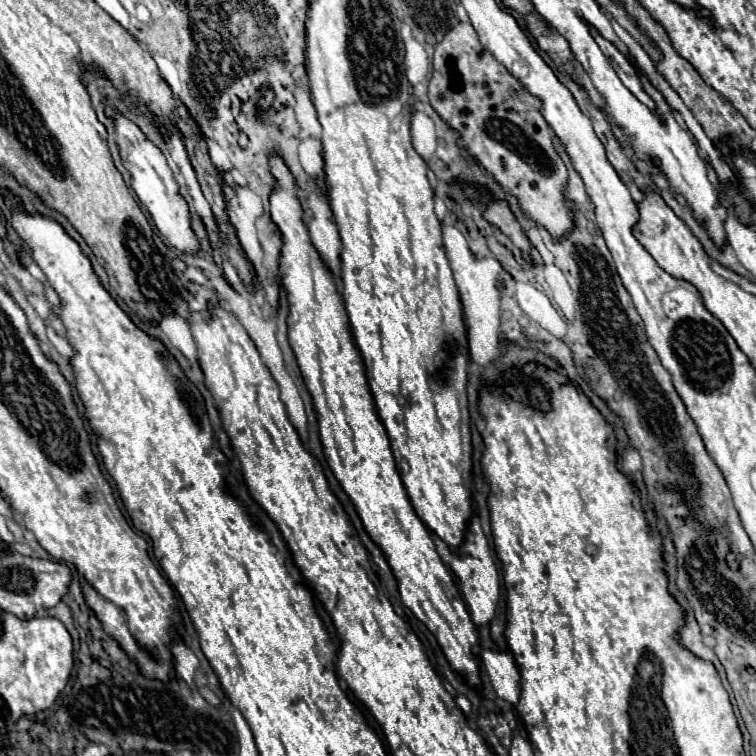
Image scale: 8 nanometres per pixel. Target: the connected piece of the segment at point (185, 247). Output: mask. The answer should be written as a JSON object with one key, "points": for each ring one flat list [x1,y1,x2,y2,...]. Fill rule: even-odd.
{"points":[[115,116,117,120,117,144,121,148,121,158,123,158,123,164,125,168,129,170,131,174,131,180,133,180,133,190,137,192,139,200,147,206,149,214,153,216,153,222,157,226,157,230,169,240,171,246,175,246,177,250,181,252,187,252,187,254,193,254,199,250,199,242,195,238,195,232,191,230,191,220,189,220,189,208,187,208,187,202,183,200,183,196,179,194,179,188,177,188,177,182,173,178,173,172,171,168,167,166,167,160,165,156,161,154,161,150,149,142,143,132,133,124,129,122,127,118,123,116]]}

